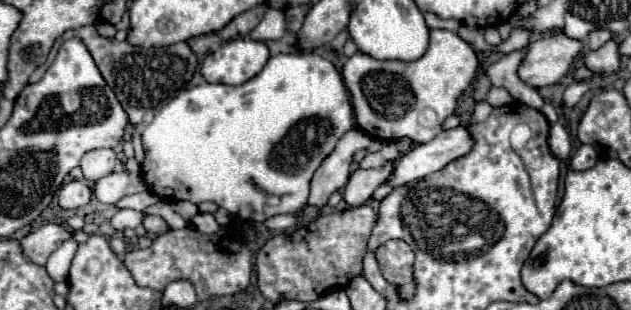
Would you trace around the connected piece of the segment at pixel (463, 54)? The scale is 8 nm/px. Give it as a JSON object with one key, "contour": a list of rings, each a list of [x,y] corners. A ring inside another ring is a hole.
{"contour":[[[432,29],[430,47],[420,59],[378,61],[366,53],[356,53],[346,61],[342,69],[342,77],[350,91],[356,123],[362,131],[366,131],[374,139],[396,141],[400,137],[410,137],[414,143],[426,143],[432,137],[436,137],[436,133],[442,131],[444,119],[456,111],[458,97],[472,85],[472,81],[476,79],[476,71],[478,71],[478,57],[468,41],[458,37],[454,31]]]}

